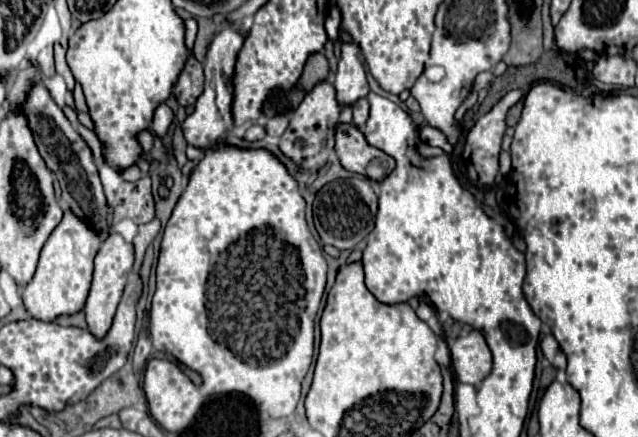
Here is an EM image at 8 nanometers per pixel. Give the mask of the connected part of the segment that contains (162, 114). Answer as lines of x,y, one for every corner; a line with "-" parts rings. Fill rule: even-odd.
167,104
159,106
159,108
155,110
155,118
153,118
153,132
155,132
159,138
163,138
163,136
167,134
167,130
169,130
171,122
173,122
173,110
171,110

